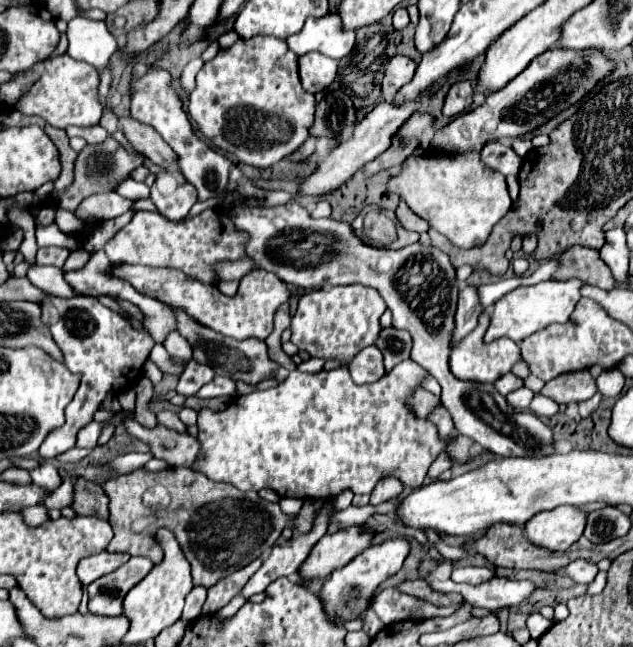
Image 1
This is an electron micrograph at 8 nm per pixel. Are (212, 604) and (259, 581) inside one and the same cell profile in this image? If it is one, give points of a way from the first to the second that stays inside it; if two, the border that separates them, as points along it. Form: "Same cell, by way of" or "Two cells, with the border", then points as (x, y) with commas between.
Two cells, with the border (220, 613), (225, 605), (228, 605), (237, 595), (240, 595), (247, 581), (263, 565), (265, 557)

